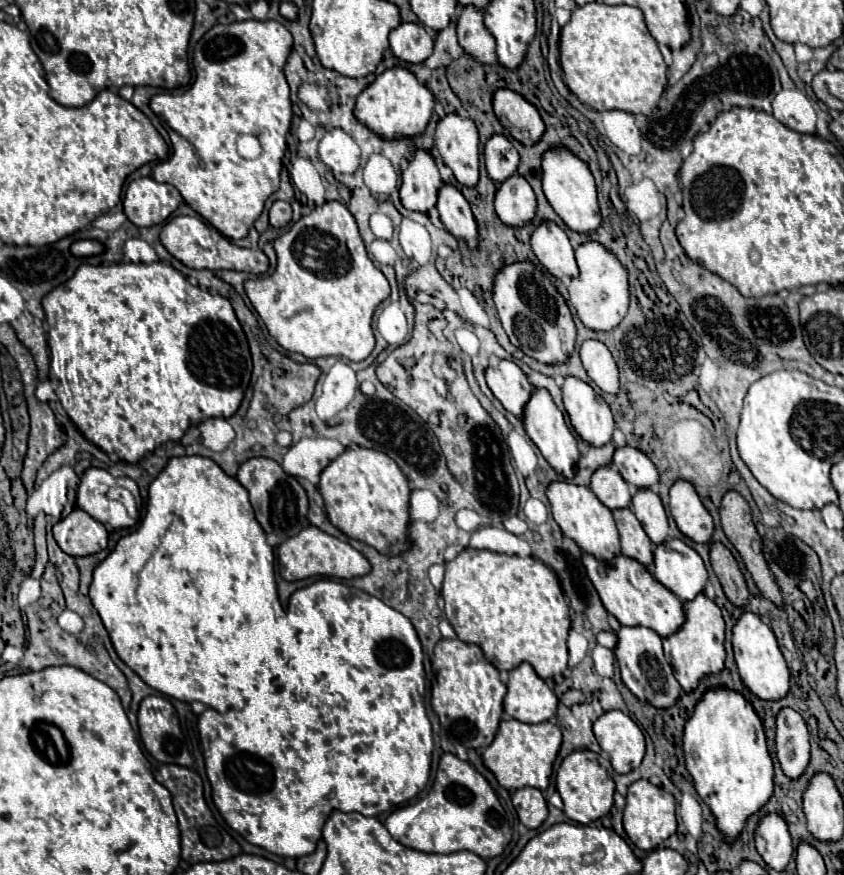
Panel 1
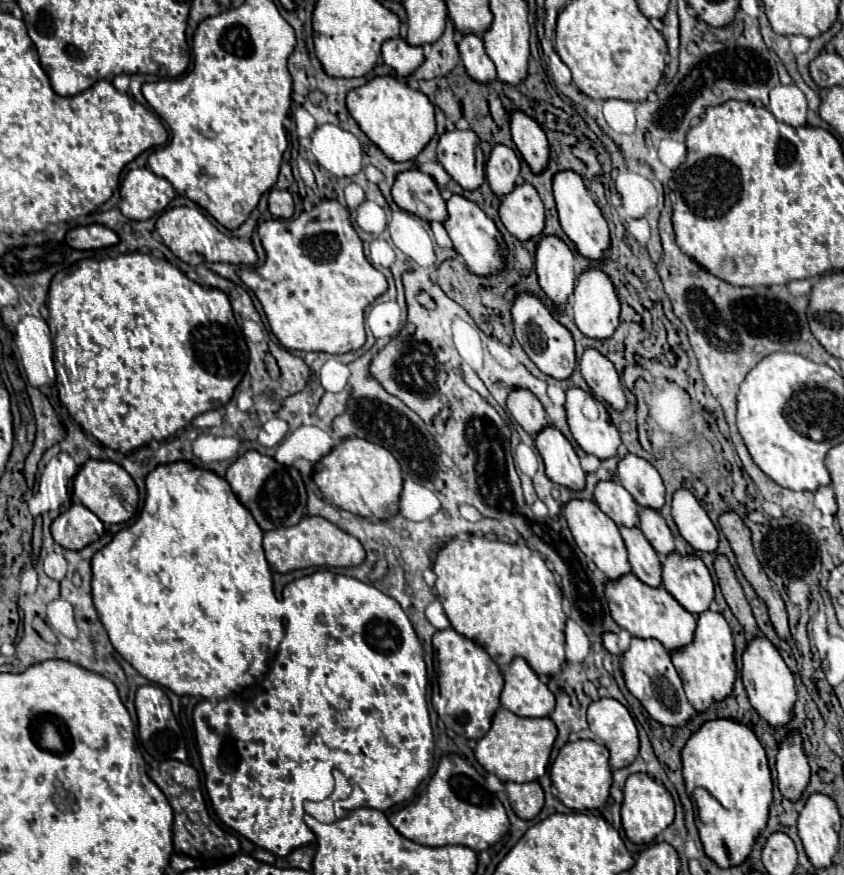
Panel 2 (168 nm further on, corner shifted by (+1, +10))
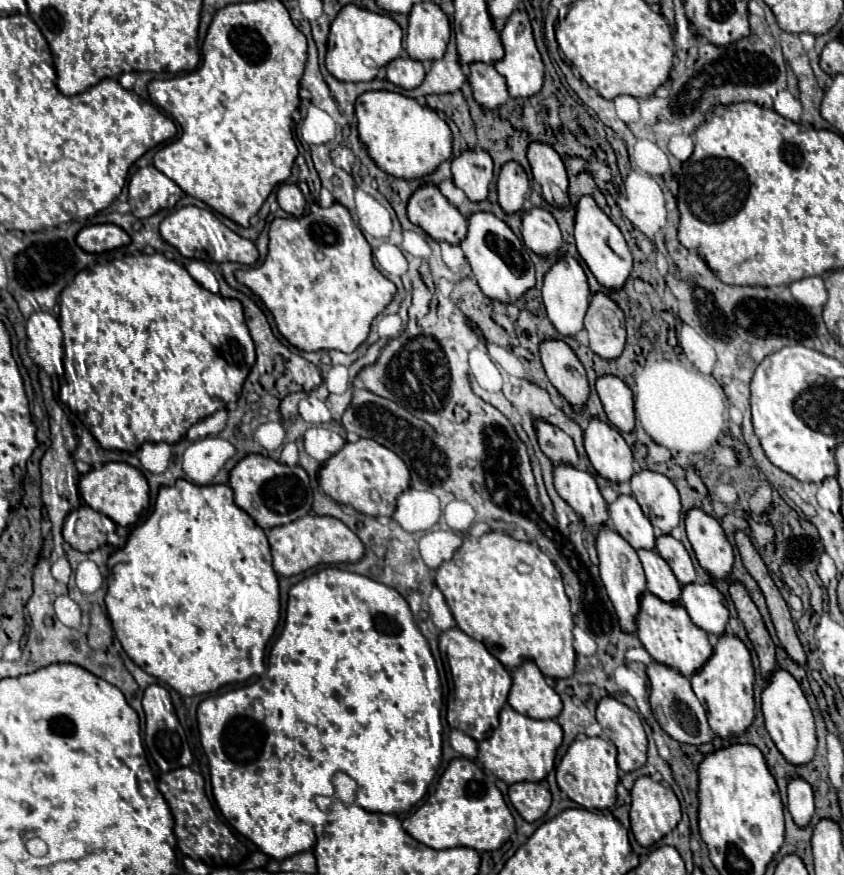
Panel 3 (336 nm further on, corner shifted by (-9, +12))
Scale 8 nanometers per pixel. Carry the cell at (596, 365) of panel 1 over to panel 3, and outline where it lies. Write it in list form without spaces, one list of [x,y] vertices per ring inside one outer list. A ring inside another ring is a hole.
[[[608,374],[598,378],[596,392],[602,400],[602,406],[610,424],[622,434],[632,432],[636,422],[634,406],[632,406],[632,390],[620,378]]]

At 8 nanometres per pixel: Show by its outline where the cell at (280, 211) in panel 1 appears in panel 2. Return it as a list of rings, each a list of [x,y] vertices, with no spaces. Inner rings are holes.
[[[270,190],[268,206],[270,206],[270,212],[278,218],[290,218],[294,212],[292,196],[288,190]]]

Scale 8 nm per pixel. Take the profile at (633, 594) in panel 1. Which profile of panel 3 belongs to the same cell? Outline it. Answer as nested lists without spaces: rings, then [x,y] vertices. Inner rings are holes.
[[[648,592],[640,600],[640,618],[636,620],[636,626],[638,626],[638,638],[644,646],[644,650],[658,664],[674,668],[686,678],[694,676],[708,662],[708,658],[714,652],[704,630],[700,630],[688,618],[688,612],[682,606],[664,606],[664,602],[660,602],[660,598],[652,598],[652,594],[648,594]]]

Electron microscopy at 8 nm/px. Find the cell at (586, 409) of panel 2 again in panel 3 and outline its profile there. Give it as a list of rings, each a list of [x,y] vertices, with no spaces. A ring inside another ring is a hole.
[[[590,420],[584,430],[586,454],[598,472],[608,482],[628,482],[634,474],[634,458],[622,434],[602,420]]]

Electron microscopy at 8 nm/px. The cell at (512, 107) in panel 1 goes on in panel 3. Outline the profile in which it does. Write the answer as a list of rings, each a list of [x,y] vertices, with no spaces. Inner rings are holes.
[[[532,142],[528,148],[528,162],[534,180],[542,188],[542,198],[554,208],[564,208],[570,202],[568,176],[558,152],[552,146]]]

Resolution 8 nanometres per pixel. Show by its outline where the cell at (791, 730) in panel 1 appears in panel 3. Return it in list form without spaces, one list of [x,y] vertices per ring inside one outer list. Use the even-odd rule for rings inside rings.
[[[794,778],[788,784],[788,810],[796,826],[804,828],[814,816],[814,792],[802,778]]]

